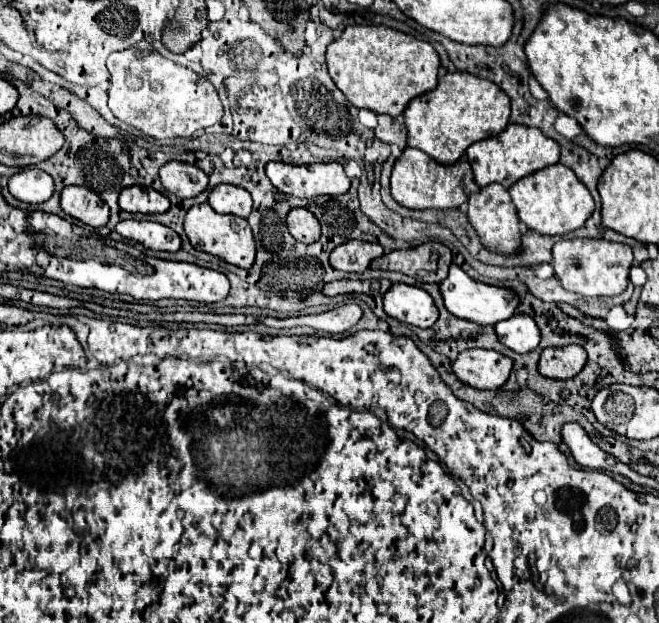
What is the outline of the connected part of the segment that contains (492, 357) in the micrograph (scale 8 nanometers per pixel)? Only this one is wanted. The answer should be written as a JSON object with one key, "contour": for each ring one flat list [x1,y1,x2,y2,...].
{"contour":[[468,349,458,355,458,359,452,363,452,369,456,377,476,389,498,389,506,383,512,359,486,349]]}

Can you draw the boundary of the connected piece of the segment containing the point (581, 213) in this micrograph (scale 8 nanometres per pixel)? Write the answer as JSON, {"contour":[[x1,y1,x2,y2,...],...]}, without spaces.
{"contour":[[550,165,546,169,540,169,518,183,514,183,510,189,512,203,518,211,518,219,536,233,542,235,566,235,576,229,580,229,586,219,594,211,594,199,590,191,578,181,574,171,566,165]]}

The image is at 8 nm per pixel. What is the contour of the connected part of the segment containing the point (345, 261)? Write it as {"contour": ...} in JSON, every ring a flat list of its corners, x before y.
{"contour":[[346,241,338,245,332,255,330,263,334,269,344,271,344,273,364,273,372,259,382,257,384,251,378,243,368,243,368,241]]}

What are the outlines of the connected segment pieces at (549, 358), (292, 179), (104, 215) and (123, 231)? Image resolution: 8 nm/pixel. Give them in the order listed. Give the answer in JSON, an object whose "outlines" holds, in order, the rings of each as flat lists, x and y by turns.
{"outlines":[[[580,345,548,347,542,351,538,371,550,379,572,379,584,369,586,361,586,349]],[[268,163,266,175,272,185,294,197,318,197,318,195,342,195,350,187,350,179,342,163,312,163,312,165,290,165,290,163]],[[72,185,62,189,60,205,66,215,90,225,92,229,104,227,110,219,110,209,106,207,106,203,102,203,102,199,98,199,98,195,94,195,86,187]],[[120,221,116,231,124,239,138,241,146,249,154,251,178,251,182,247,182,241,174,229,154,221]]]}

